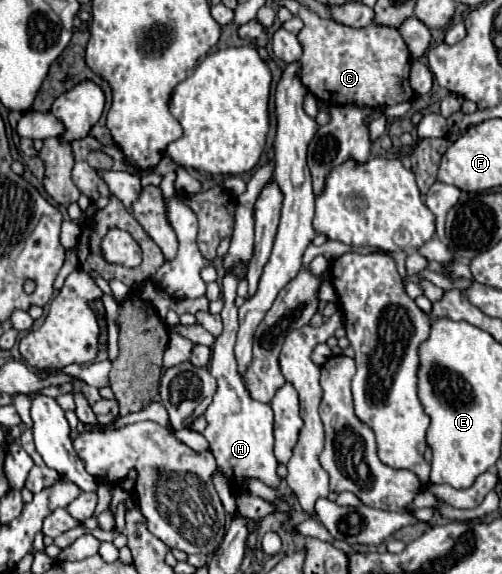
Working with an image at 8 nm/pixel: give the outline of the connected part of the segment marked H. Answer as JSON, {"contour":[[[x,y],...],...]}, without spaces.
{"contour":[[[228,271],[222,279],[221,295],[224,299],[224,309],[220,316],[224,321],[224,331],[220,337],[216,337],[212,349],[212,359],[208,365],[208,371],[218,381],[218,391],[214,395],[214,401],[210,403],[210,407],[204,413],[208,425],[202,431],[202,435],[210,443],[210,451],[212,451],[214,459],[218,463],[218,471],[226,475],[232,493],[240,493],[240,489],[244,489],[242,481],[246,477],[258,477],[260,481],[264,481],[268,487],[274,487],[274,489],[280,485],[280,477],[276,473],[278,461],[272,451],[274,449],[274,435],[272,435],[274,419],[272,419],[270,405],[258,403],[250,397],[250,393],[246,391],[246,385],[240,379],[238,369],[236,369],[234,346],[239,329],[239,319],[235,299],[239,281],[238,275],[232,275]]]}

